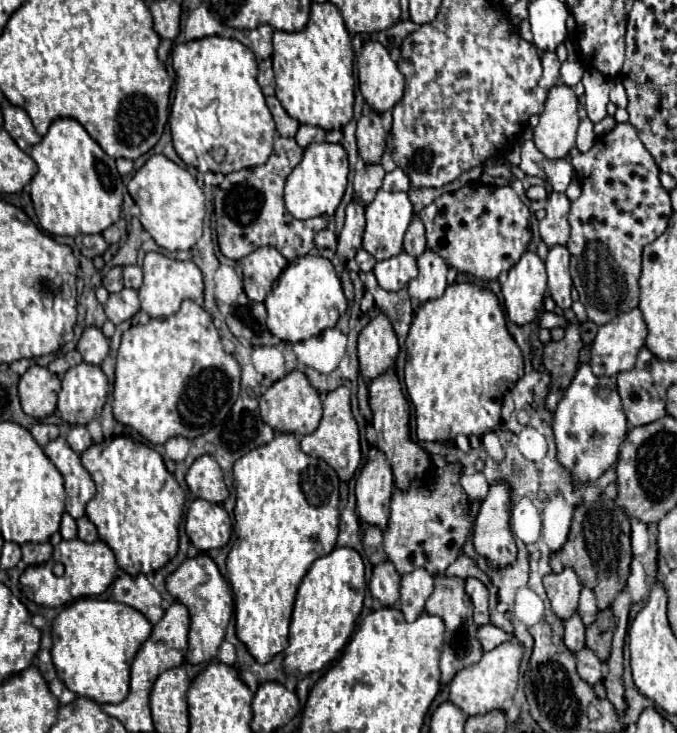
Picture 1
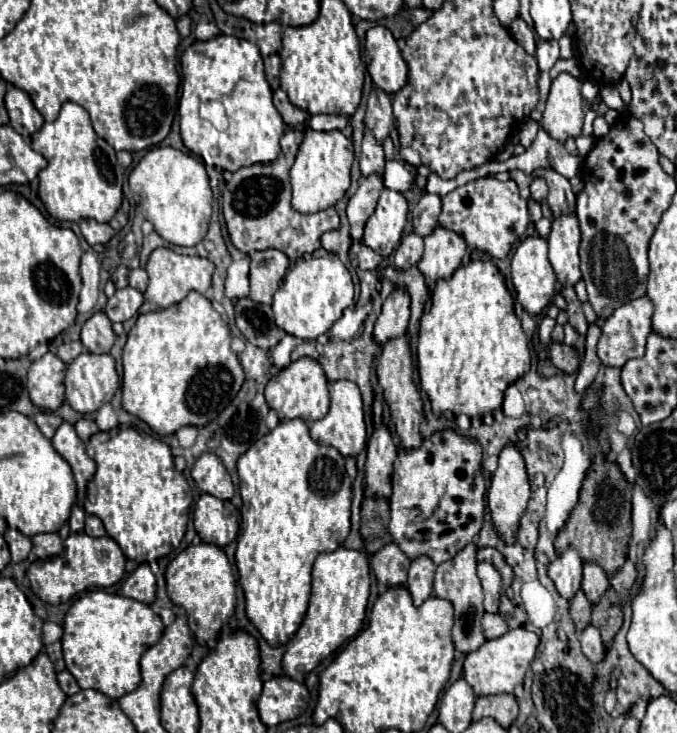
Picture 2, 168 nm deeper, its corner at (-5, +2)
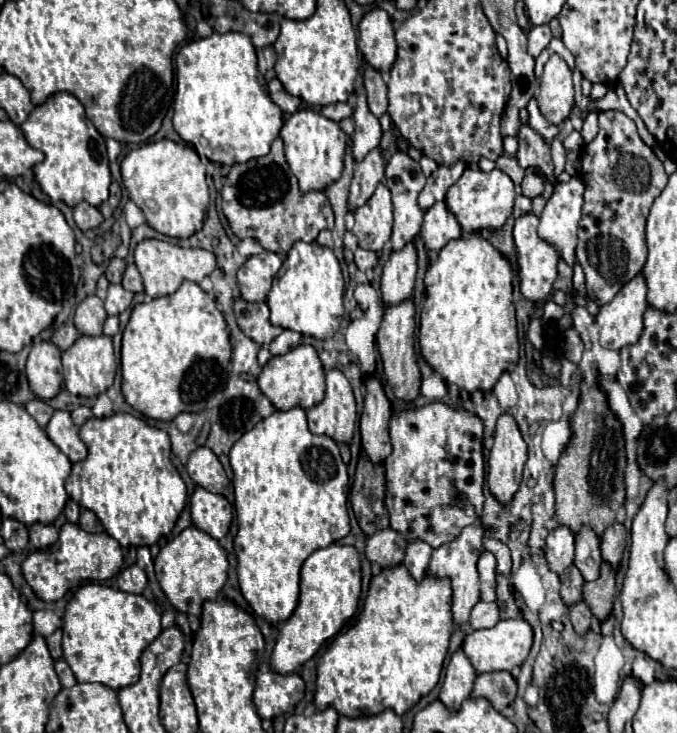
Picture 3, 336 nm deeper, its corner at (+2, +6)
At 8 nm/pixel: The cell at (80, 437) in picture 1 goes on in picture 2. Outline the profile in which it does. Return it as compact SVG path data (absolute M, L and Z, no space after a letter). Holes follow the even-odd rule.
M80 419L74 427L76 427L78 437L80 437L82 441L88 441L88 439L98 431L98 425L96 425L94 419Z

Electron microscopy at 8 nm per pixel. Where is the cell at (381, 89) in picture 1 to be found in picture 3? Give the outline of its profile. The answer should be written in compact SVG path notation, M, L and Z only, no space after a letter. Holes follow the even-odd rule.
M371 9L359 23L357 41L365 61L377 71L389 71L395 55L395 35L389 15L383 9Z

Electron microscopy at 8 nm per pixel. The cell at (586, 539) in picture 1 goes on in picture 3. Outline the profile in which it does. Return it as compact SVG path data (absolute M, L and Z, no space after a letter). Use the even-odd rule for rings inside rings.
M589 387L581 393L581 403L571 417L573 423L573 439L569 447L563 451L557 469L555 469L555 523L569 527L575 535L587 527L595 531L599 537L609 525L617 523L617 513L625 505L625 449L623 449L623 433L621 423L613 417L607 407L605 395L599 387Z

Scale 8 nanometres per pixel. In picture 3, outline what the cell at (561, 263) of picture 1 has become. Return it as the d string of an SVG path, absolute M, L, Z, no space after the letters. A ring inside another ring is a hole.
M571 177L567 183L557 183L539 223L539 237L553 245L569 267L575 265L577 223L581 219L583 191L585 185L579 177Z

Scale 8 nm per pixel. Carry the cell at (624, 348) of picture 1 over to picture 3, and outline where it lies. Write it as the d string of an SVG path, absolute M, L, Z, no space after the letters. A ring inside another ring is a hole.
M643 275L631 279L611 303L601 305L595 317L601 327L599 343L605 349L623 349L639 341L643 333L643 315L647 311L647 285Z

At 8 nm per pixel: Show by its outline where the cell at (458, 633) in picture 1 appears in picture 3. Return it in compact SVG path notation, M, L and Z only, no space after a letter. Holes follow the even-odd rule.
M471 525L465 527L461 531L461 535L451 541L445 543L441 547L437 547L433 551L431 563L429 563L429 575L437 577L437 579L451 579L451 587L453 587L453 623L461 629L461 631L469 631L469 613L473 609L473 605L477 605L479 601L479 575L477 575L477 559L483 553L483 527L481 525Z

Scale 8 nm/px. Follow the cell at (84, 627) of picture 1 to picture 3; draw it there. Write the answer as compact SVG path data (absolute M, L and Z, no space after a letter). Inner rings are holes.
M87 583L71 597L63 617L63 659L79 683L103 683L109 689L123 689L139 679L139 655L161 633L161 615L143 595L125 593L99 583Z

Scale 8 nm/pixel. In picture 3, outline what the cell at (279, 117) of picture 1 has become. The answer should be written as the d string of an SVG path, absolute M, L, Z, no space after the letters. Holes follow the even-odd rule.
M271 79L267 87L269 87L269 97L271 97L271 101L273 101L285 115L293 115L293 113L301 107L301 99L289 95L289 93L283 89L283 85L281 85L279 79Z

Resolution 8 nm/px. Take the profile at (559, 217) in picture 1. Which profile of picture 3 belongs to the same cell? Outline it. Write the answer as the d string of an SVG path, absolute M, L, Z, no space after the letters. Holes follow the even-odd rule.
M521 125L517 139L519 139L519 151L517 151L519 167L523 167L523 169L535 167L543 173L543 177L551 185L557 185L549 145L529 125Z

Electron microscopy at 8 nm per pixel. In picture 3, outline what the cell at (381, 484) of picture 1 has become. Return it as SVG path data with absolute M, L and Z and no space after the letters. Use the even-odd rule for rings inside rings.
M367 377L365 381L365 409L361 413L361 439L367 457L377 465L391 453L389 441L391 403L387 401L379 379Z

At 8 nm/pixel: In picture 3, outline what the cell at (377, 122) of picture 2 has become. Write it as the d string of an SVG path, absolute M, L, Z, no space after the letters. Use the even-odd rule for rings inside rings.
M367 67L363 73L363 85L367 91L367 103L369 103L369 111L375 117L381 117L387 113L387 85L381 77L379 71Z

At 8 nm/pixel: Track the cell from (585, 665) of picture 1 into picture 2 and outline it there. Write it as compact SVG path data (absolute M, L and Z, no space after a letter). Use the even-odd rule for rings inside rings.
M588 625L588 627L578 635L578 639L580 639L580 645L582 645L582 653L584 653L592 663L602 661L606 647L601 639L600 631L598 631L594 625Z

